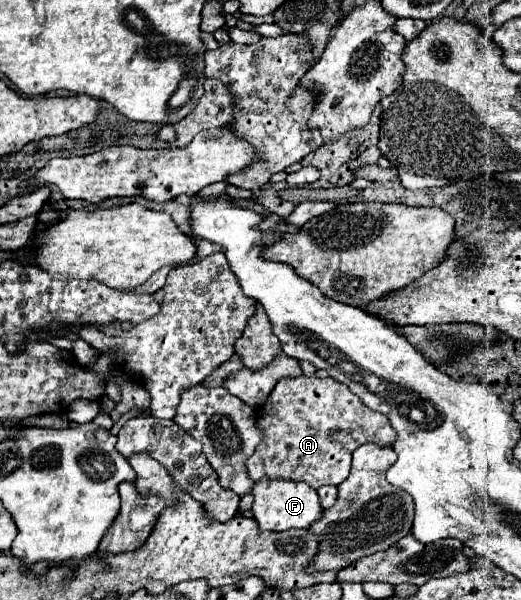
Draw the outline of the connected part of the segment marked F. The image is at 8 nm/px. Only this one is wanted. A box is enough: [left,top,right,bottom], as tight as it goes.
[252,480,322,530]

